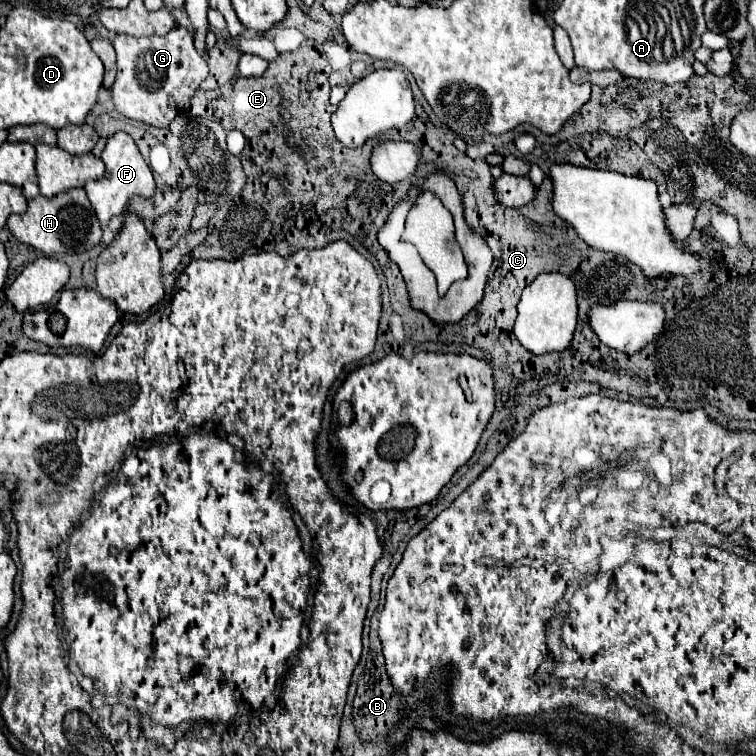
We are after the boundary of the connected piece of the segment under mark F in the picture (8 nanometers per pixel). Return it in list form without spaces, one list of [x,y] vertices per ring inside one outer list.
[[[114,133],[106,147],[104,147],[104,157],[102,157],[104,165],[106,165],[106,173],[102,179],[98,181],[88,181],[84,185],[84,191],[96,211],[96,217],[100,221],[100,225],[108,225],[108,221],[112,217],[118,217],[132,195],[142,195],[142,197],[152,197],[156,187],[154,187],[154,177],[152,177],[152,171],[148,167],[148,163],[144,161],[144,157],[140,155],[134,139],[128,135],[128,133]]]

